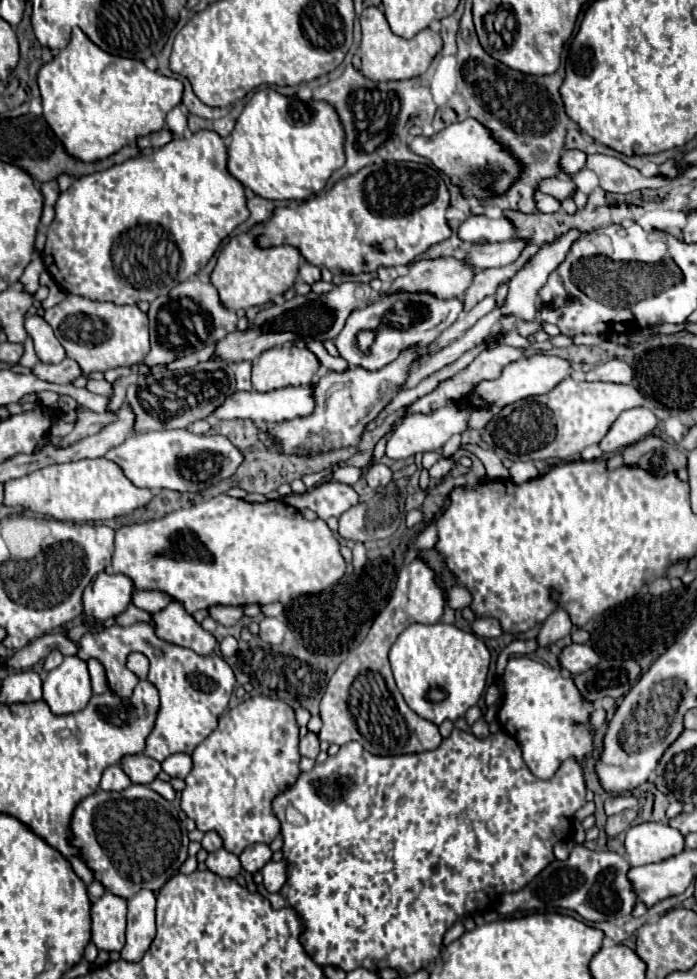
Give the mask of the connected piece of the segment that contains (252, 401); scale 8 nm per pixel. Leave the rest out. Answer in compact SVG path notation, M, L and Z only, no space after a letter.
M279 388L279 390L271 390L271 392L235 392L231 394L219 408L215 408L211 412L211 416L221 418L221 420L231 420L231 418L251 418L255 422L259 420L269 420L269 422L283 422L283 420L291 420L291 418L299 418L299 416L307 416L313 410L313 398L311 398L311 388Z

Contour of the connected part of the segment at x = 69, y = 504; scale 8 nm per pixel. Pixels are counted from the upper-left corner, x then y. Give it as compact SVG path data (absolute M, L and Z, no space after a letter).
M85 458L65 464L51 464L23 478L15 478L5 484L5 506L23 506L35 514L43 514L61 522L89 522L109 520L125 516L153 498L151 490L137 488L131 480L123 478L123 472L115 462L107 458Z

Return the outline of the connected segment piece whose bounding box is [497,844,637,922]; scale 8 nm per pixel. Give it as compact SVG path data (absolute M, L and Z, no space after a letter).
M575 844L565 862L551 862L551 866L535 876L523 890L501 896L497 912L509 916L523 910L565 908L575 910L589 922L627 918L631 916L631 908L637 902L635 892L631 890L631 882L627 882L629 868L629 862L615 852L593 852L583 844Z

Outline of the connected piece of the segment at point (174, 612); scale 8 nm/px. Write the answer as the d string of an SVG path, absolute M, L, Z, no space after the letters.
M171 602L157 614L151 614L151 622L155 626L155 634L161 640L189 648L199 656L211 654L213 648L217 646L217 640L213 638L213 634L203 630L193 620L193 616L187 614L183 606L179 606L179 602Z

